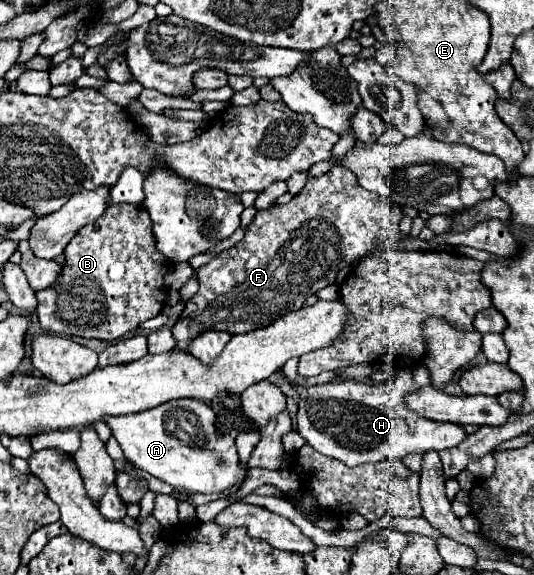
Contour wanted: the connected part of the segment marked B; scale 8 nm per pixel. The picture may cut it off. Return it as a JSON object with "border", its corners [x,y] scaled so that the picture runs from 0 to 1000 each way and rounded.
{"border":[[[227,351],[227,355],[204,358],[200,369],[182,386],[155,393],[133,414],[118,442],[122,442],[122,463],[103,497],[92,497],[66,511],[73,525],[69,550],[77,560],[77,570],[88,581],[152,584],[152,588],[182,588],[182,591],[212,595],[230,581],[238,581],[242,574],[253,574],[264,560],[301,546],[313,522],[313,501],[305,483],[316,473],[316,456],[290,431],[283,383],[275,379],[275,365],[268,365],[264,355],[242,358]]]}

